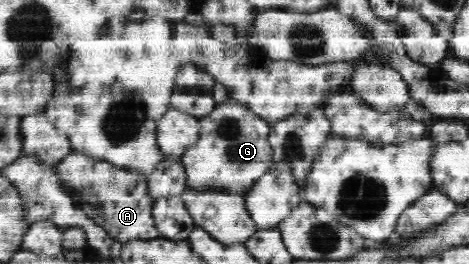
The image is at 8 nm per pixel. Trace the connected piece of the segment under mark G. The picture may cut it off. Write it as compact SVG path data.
M226 100L213 109L207 116L199 118L197 142L189 145L180 158L185 168L186 185L196 190L243 194L245 198L274 163L269 143L271 127L240 101Z

